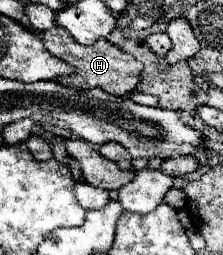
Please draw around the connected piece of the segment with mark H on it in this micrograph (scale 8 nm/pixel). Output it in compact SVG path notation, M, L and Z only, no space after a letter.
M52 27L52 29L48 29L48 33L42 33L42 41L46 41L46 49L54 57L58 57L58 59L62 59L66 63L72 63L76 67L76 75L60 77L62 85L72 87L72 89L100 87L106 93L120 95L120 97L130 95L130 93L136 91L144 65L140 61L136 61L132 55L128 55L128 53L120 51L118 47L114 47L112 43L108 43L106 39L100 39L94 45L84 47L84 45L76 43L76 39L68 31L64 31L62 27Z

